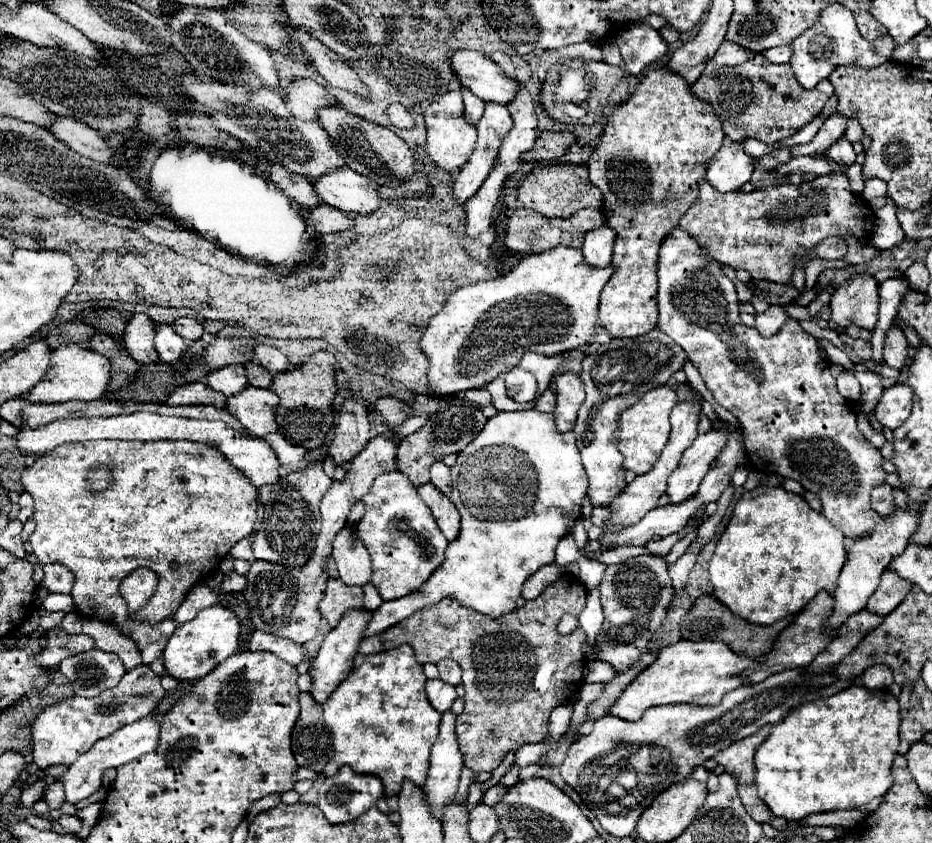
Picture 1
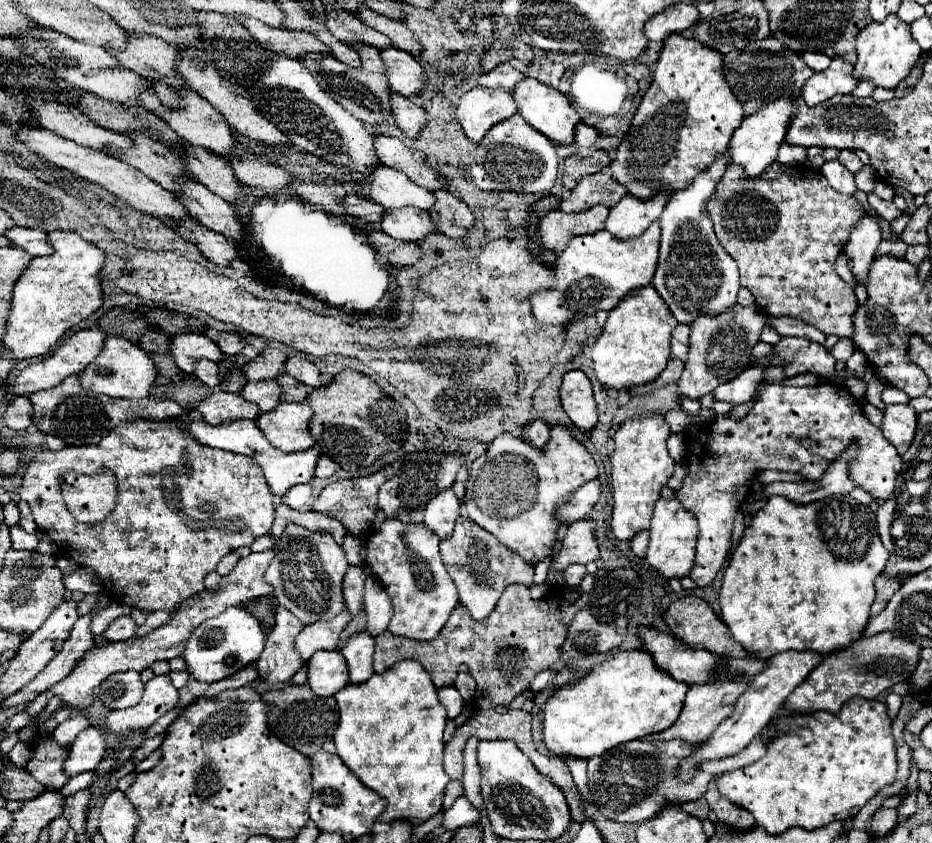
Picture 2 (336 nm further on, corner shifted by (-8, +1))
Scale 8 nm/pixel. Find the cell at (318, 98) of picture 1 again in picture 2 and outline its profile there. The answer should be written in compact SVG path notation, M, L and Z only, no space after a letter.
M377 135L375 137L375 151L377 151L377 157L381 159L383 165L403 171L419 187L425 187L429 191L449 189L449 185L445 185L445 175L441 175L433 167L429 167L425 155L407 147L401 139Z

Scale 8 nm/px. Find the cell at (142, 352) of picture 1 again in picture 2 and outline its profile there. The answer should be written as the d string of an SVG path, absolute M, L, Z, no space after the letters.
M199 333L171 337L171 353L175 357L177 367L185 373L193 373L193 365L199 359L211 359L217 363L223 357L221 349L209 337Z

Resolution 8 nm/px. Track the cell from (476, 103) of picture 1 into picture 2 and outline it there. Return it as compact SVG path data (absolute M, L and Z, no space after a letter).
M501 63L493 71L481 75L479 77L479 85L483 85L483 87L503 87L503 89L513 91L515 85L519 81L523 81L523 79L525 79L525 75L521 71L513 69L509 63Z

